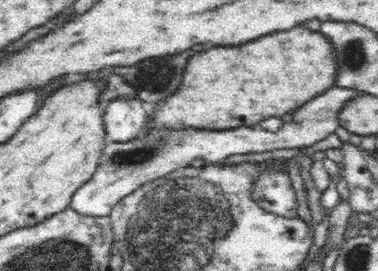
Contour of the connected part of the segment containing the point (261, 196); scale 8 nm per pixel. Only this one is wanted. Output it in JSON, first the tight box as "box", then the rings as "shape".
{"box":[252,169,297,217],"shape":[[[268,169],[255,182],[252,196],[256,204],[266,212],[286,217],[297,214],[297,194],[285,173]]]}

